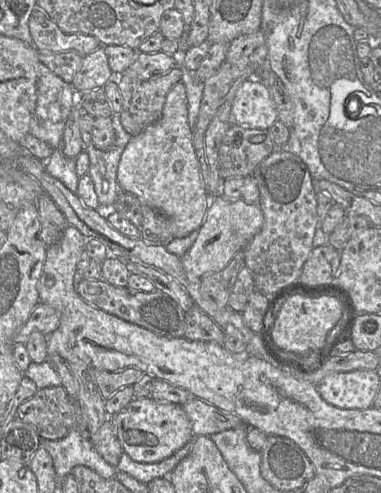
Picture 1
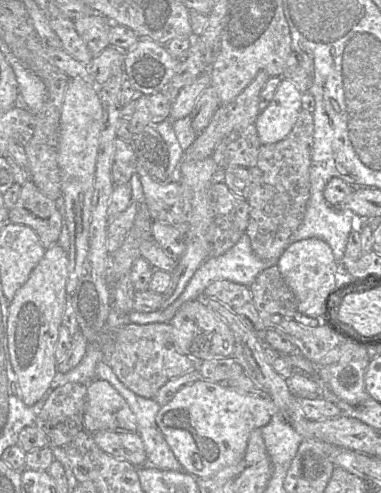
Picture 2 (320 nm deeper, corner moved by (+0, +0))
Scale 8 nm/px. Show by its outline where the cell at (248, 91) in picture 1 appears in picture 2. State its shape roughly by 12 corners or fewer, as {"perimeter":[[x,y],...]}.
{"perimeter":[[282,78],[255,121],[261,144],[283,140],[302,110],[302,93]]}

